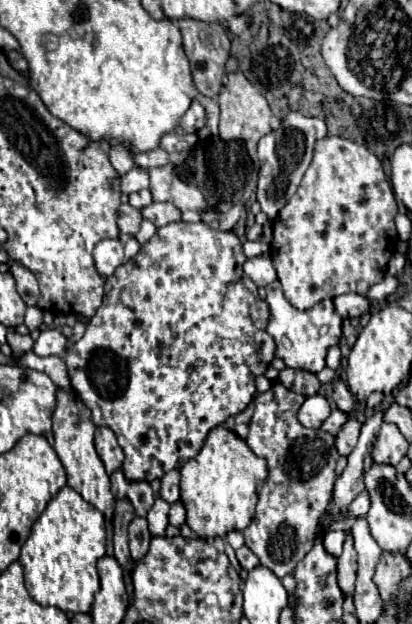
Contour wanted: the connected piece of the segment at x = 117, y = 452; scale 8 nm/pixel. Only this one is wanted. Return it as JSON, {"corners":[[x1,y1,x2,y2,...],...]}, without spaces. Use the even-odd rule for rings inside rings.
{"corners":[[98,427,94,441,96,441,96,451,106,467,106,473,112,475,122,467,124,461,124,453,116,441,116,435,108,427]]}

